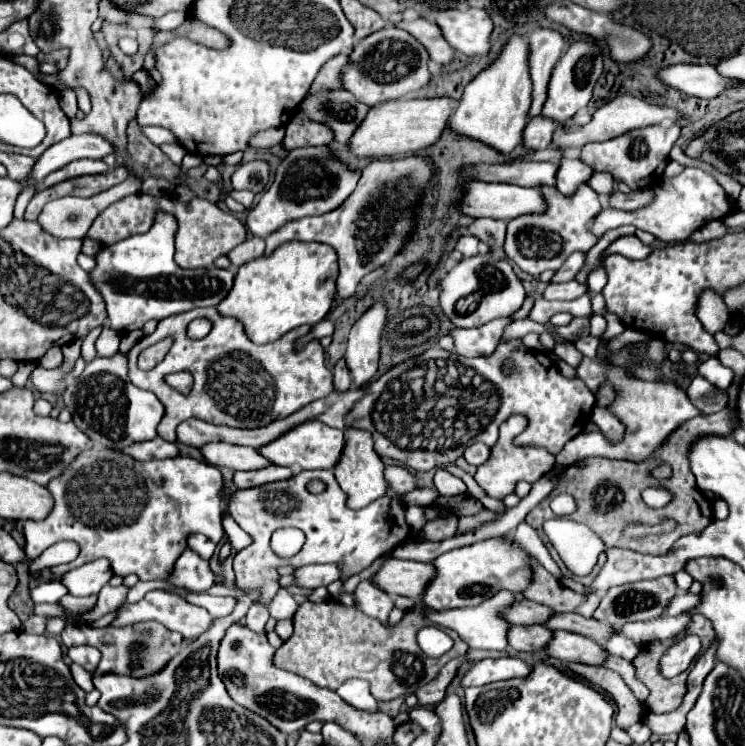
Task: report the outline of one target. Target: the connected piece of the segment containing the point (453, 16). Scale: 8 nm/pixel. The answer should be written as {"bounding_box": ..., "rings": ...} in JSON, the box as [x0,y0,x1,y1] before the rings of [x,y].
{"bounding_box":[435,8,493,56],"rings":[[[449,8],[435,14],[435,24],[439,24],[445,40],[465,56],[481,56],[489,52],[489,34],[493,22],[489,14],[481,8]]]}

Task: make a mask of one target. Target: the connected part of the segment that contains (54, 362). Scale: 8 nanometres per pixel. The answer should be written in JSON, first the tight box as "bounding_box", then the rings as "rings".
{"bounding_box":[39,348,63,368],"rings":[[[53,348],[53,352],[49,350],[47,356],[43,356],[43,360],[39,360],[39,366],[43,366],[43,368],[59,368],[61,364],[63,364],[61,348]]]}

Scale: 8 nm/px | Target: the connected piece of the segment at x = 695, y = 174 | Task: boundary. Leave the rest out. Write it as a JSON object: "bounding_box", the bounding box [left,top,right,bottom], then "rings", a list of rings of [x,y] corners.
{"bounding_box":[591,168,729,243],"rings":[[[685,168],[679,176],[663,178],[655,186],[655,198],[645,208],[625,212],[615,208],[603,208],[601,214],[597,214],[591,222],[591,232],[601,238],[607,230],[619,228],[625,224],[633,224],[639,230],[651,232],[655,238],[665,243],[685,241],[701,226],[705,226],[711,220],[719,220],[725,214],[729,214],[729,200],[723,192],[723,188],[715,182],[715,178],[709,172],[703,172],[699,168]]]}

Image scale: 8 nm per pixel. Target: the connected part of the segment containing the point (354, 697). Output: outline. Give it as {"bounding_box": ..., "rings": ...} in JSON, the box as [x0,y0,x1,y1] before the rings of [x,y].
{"bounding_box":[337,678,377,710],"rings":[[[349,678],[349,680],[345,680],[345,682],[337,688],[337,694],[339,694],[343,700],[347,700],[347,704],[351,704],[351,706],[355,706],[355,708],[377,710],[377,700],[371,696],[367,680]]]}

